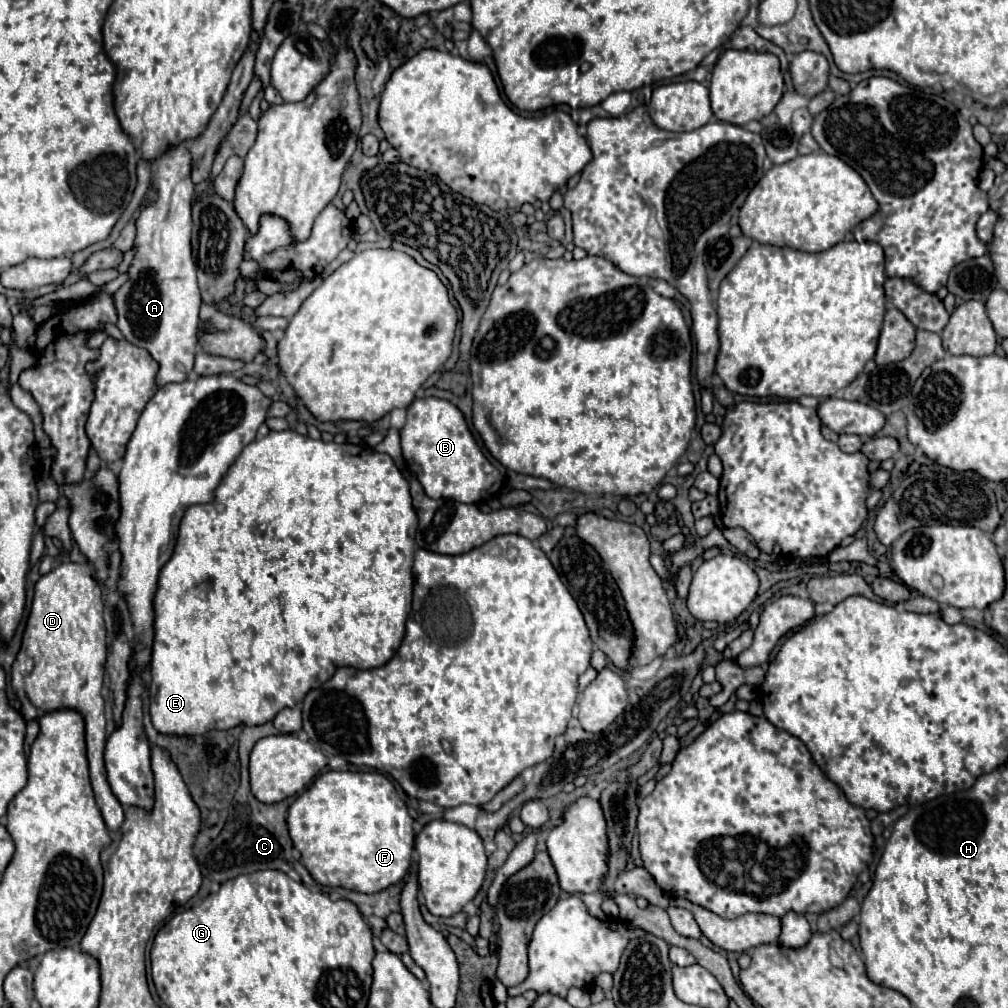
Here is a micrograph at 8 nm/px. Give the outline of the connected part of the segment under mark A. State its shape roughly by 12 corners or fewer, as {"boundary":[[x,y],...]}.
{"boundary":[[191,154],[155,160],[117,328],[193,370],[201,296],[191,256]]}

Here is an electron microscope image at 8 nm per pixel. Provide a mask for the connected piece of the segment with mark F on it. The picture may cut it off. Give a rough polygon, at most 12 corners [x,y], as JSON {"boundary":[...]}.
{"boundary":[[379,772],[321,774],[289,808],[323,886],[405,878],[413,818]]}

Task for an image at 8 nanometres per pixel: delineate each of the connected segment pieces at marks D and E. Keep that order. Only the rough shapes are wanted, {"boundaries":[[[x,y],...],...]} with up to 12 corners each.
{"boundaries":[[[91,568],[35,584],[11,687],[21,714],[85,720],[97,806],[123,824],[103,764],[105,608]],[[293,430],[187,508],[151,720],[261,726],[413,598],[391,456]]]}

